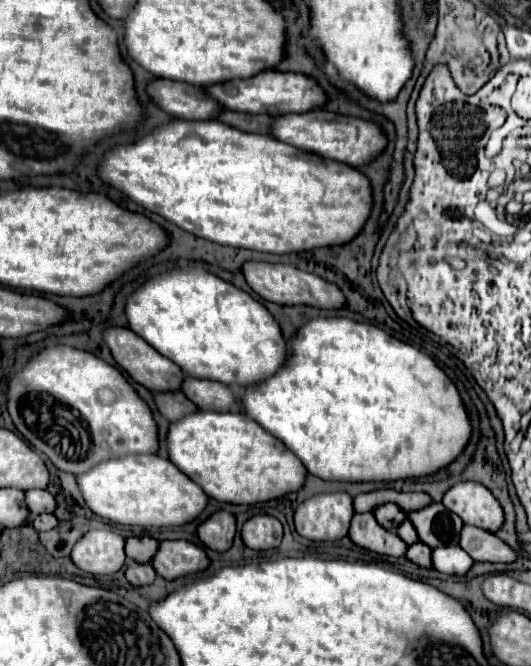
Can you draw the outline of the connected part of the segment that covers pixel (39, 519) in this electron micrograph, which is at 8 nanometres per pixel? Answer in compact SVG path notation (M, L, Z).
M48 512L34 516L34 522L32 522L32 526L34 526L38 532L42 532L42 530L52 530L56 524L58 524L56 516L54 516L54 514L48 514Z

